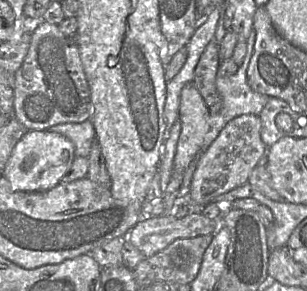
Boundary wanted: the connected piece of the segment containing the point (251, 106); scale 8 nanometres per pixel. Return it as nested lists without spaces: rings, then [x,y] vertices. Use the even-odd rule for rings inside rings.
[[[252,29],[248,39],[247,39],[247,50],[245,57],[243,59],[242,64],[238,67],[238,70],[235,74],[231,76],[222,76],[219,73],[216,77],[216,87],[218,90],[218,93],[222,99],[222,108],[220,112],[216,115],[210,115],[208,119],[208,131],[204,137],[203,144],[200,148],[200,150],[196,153],[193,160],[189,163],[188,167],[186,168],[183,180],[181,183],[180,188],[177,190],[177,196],[182,197],[187,195],[190,192],[190,185],[192,181],[192,177],[194,174],[194,171],[197,167],[197,164],[206,151],[206,149],[209,147],[209,145],[214,141],[214,139],[218,136],[222,128],[232,119],[246,114],[252,114],[259,116],[261,111],[263,110],[264,106],[269,101],[269,96],[262,95],[260,93],[255,92],[248,84],[247,82],[247,69],[251,60],[251,57],[253,55],[254,51],[254,44],[256,40],[256,32],[254,29]]]

